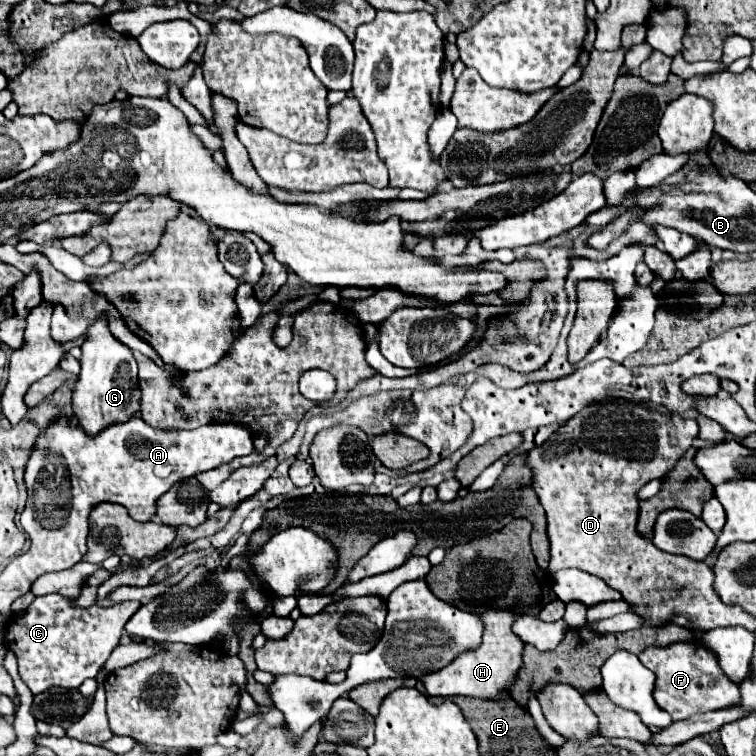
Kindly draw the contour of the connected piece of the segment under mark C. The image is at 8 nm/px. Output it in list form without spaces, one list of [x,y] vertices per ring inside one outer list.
[[[58,593],[42,595],[32,601],[22,617],[10,619],[4,645],[16,655],[20,677],[34,695],[44,693],[50,687],[78,689],[84,679],[96,677],[104,667],[110,653],[120,643],[124,625],[138,607],[138,601],[126,601],[112,607],[100,607],[94,603],[84,609]]]

